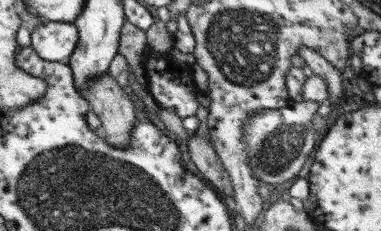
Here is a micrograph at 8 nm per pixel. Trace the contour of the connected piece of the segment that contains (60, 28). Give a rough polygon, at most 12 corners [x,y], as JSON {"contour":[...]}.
{"contour":[[43,22],[30,32],[41,59],[59,62],[77,43],[72,22]]}

